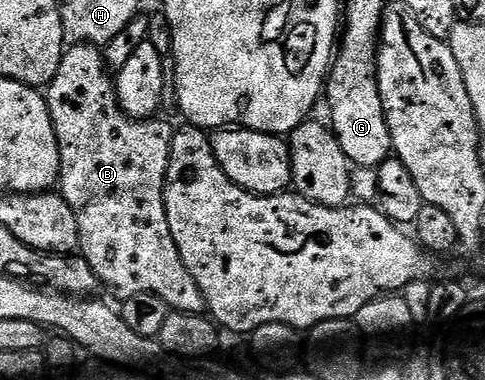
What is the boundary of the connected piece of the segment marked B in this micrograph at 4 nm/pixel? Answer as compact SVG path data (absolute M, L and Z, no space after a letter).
M91 43L72 44L64 51L63 57L61 58L61 66L57 66L57 74L45 88L47 109L51 115L55 138L59 147L57 192L65 202L69 202L69 206L73 210L73 214L77 220L77 230L79 231L78 251L81 253L83 260L89 262L89 266L93 270L95 277L98 278L100 285L106 286L108 284L109 287L123 292L122 294L152 292L153 294L157 294L157 298L161 298L166 302L168 309L176 312L202 313L205 308L203 295L193 278L193 274L189 274L185 262L181 262L181 254L173 242L173 234L169 230L169 218L165 214L163 187L165 186L167 167L169 166L169 150L171 149L171 134L173 131L172 125L167 125L165 121L159 120L160 118L134 120L132 116L126 116L119 109L119 99L115 97L114 79L110 75L107 77L107 75L109 75L109 69L103 63L102 51L96 45Z

